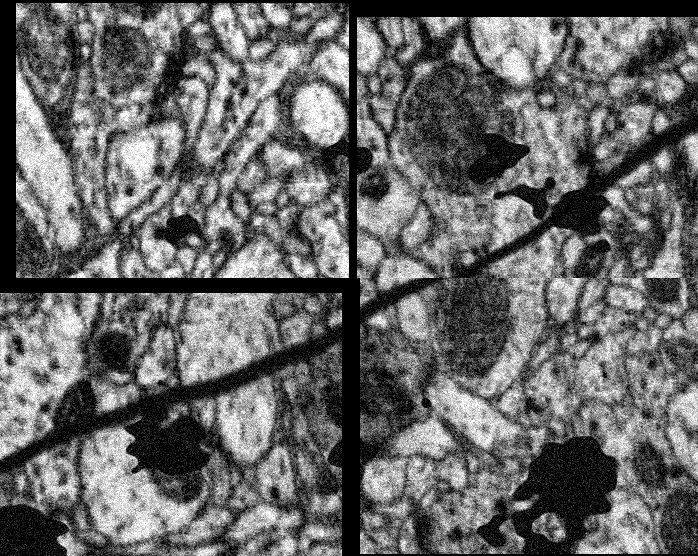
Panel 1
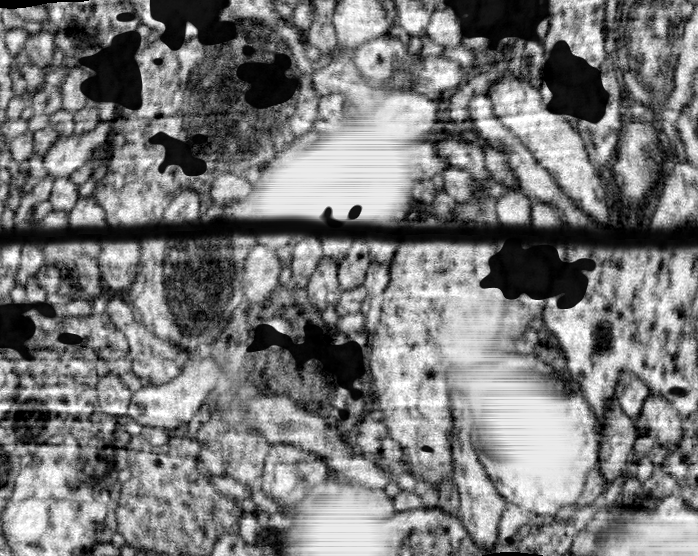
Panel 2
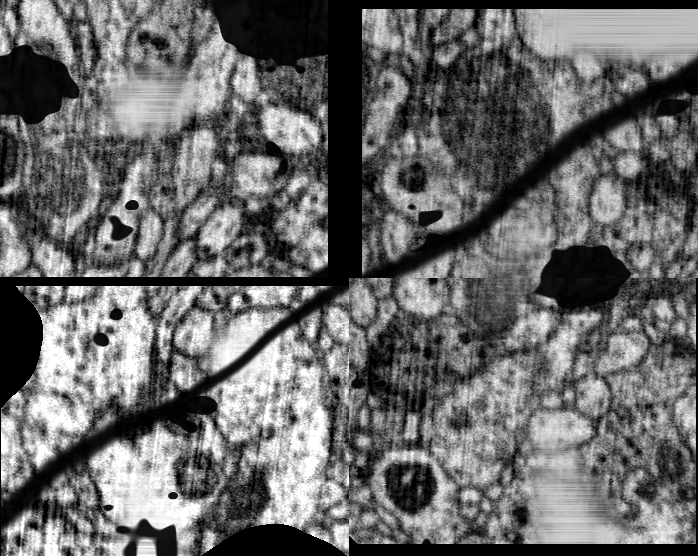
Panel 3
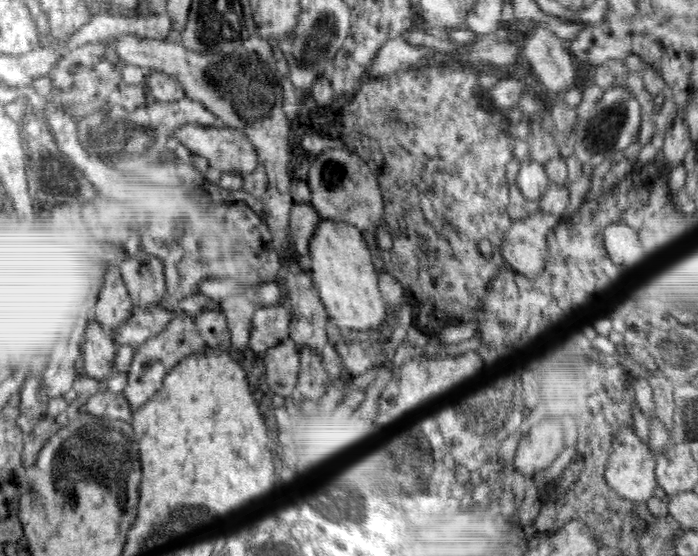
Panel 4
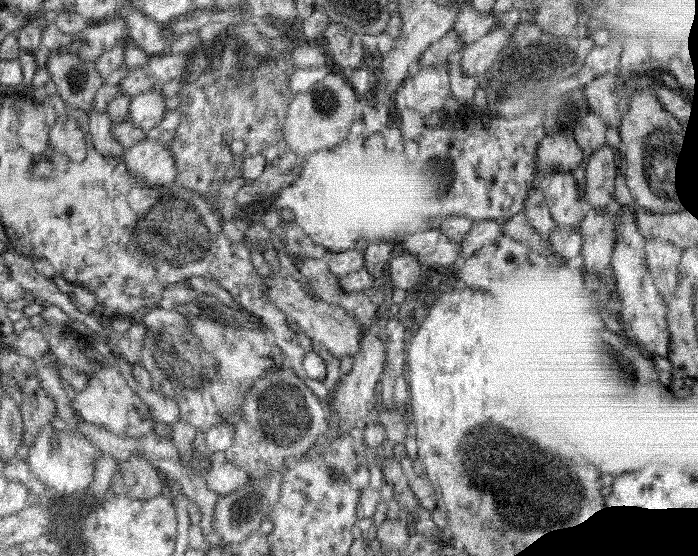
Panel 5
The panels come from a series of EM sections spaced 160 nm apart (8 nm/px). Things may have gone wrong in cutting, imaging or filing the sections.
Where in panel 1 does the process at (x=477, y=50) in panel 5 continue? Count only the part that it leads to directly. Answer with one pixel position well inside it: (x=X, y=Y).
(x=317, y=110)

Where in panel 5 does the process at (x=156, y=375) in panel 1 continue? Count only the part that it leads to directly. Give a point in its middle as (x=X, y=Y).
(x=561, y=190)

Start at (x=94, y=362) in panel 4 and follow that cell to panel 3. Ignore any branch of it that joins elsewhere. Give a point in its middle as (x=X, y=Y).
(x=184, y=374)

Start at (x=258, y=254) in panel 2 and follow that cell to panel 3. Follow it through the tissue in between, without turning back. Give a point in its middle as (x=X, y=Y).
(x=424, y=296)

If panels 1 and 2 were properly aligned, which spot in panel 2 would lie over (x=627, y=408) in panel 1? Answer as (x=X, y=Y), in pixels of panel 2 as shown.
(x=45, y=367)

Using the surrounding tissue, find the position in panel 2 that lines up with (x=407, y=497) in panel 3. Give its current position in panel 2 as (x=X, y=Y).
(x=300, y=487)

